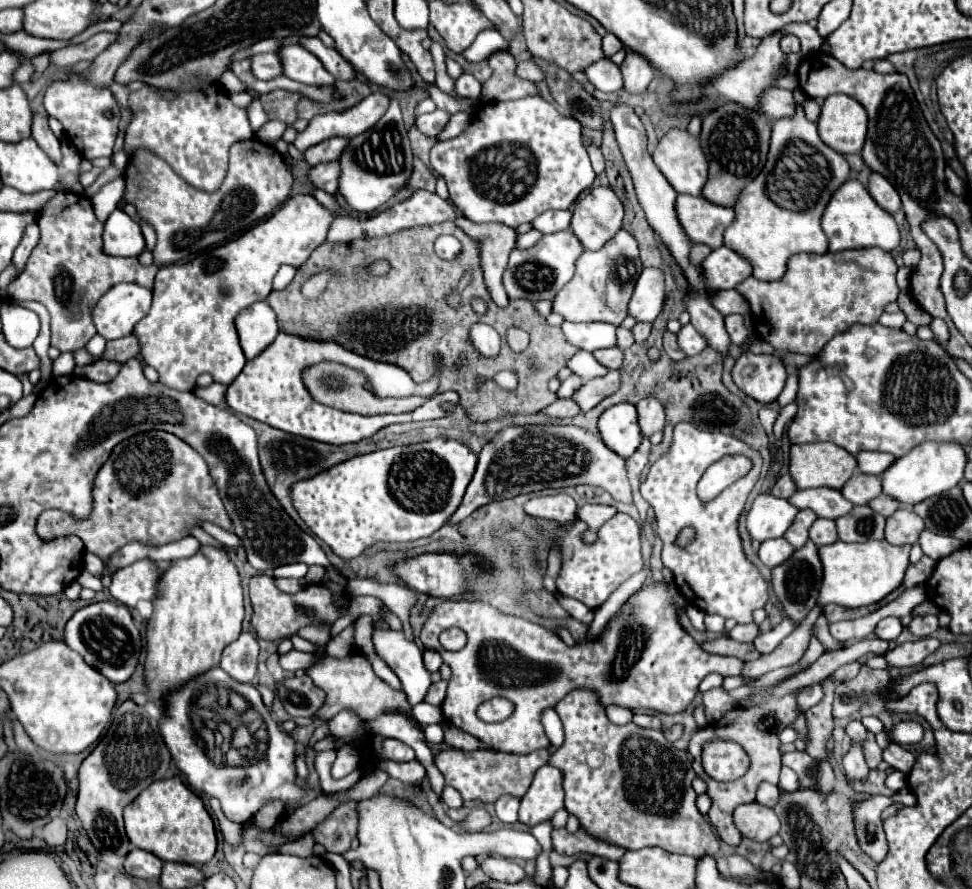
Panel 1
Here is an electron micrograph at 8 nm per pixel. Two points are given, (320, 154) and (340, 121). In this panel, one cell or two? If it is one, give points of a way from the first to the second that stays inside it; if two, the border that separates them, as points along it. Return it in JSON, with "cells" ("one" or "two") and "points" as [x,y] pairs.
{"cells":"two","points":[[303,153],[307,148],[316,146],[331,138],[341,137],[348,139]]}

